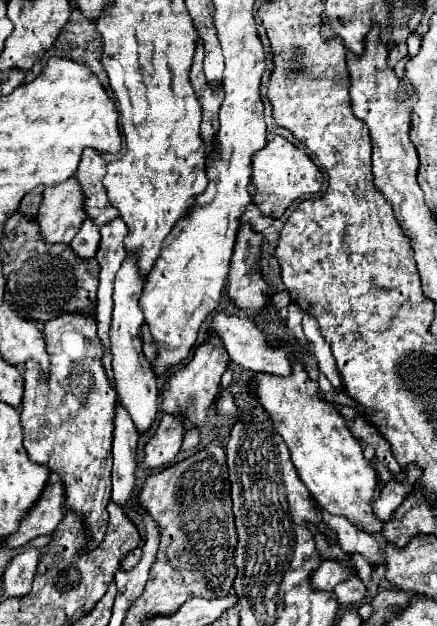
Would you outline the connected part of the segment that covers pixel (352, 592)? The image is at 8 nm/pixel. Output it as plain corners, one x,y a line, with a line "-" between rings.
349,579
347,583
341,583
339,587
335,587
333,591
337,593
339,603
345,607
357,607
367,597
367,587
363,585
361,579

